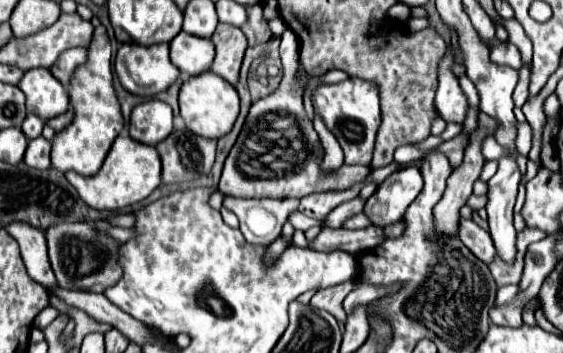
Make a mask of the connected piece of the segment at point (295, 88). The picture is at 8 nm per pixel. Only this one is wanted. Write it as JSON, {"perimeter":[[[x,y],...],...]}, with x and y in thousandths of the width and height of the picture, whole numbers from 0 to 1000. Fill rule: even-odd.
{"perimeter":[[[517,82],[508,85],[499,105],[496,139],[503,201],[497,246],[483,269],[448,292],[444,320],[433,343],[433,360],[423,382],[423,399],[398,462],[398,484],[387,518],[391,547],[398,552],[536,564],[554,547],[615,541],[629,530],[632,518],[643,518],[657,490],[657,473],[647,473],[647,467],[607,467],[604,479],[586,490],[572,484],[572,445],[575,445],[572,405],[565,377],[554,360],[551,331],[544,326],[544,309],[536,297],[540,252],[533,229],[526,224],[526,207],[535,193],[529,136],[533,119]],[[494,337],[501,343],[515,337],[515,360],[501,360],[497,371],[487,365],[487,348]],[[469,382],[494,382],[494,394],[469,388]]]}

